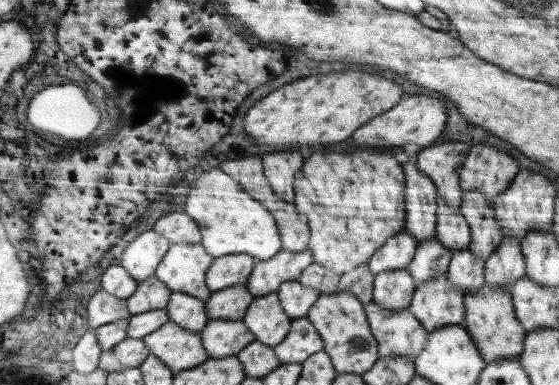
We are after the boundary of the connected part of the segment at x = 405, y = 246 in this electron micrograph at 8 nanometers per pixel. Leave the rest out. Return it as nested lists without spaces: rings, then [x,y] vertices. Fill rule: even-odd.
[[[404,229],[399,235],[387,238],[381,245],[380,250],[369,260],[373,264],[368,262],[369,271],[376,277],[381,272],[407,269],[416,254],[417,246],[417,240]]]

